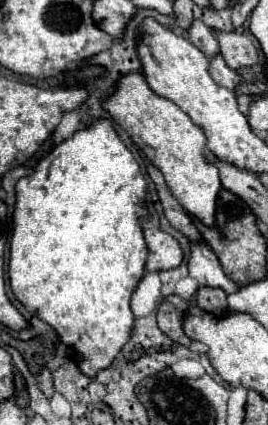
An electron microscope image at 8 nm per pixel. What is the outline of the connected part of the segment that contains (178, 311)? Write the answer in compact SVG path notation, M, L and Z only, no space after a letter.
M169 295L169 297L165 297L161 301L161 305L157 309L157 325L159 325L159 329L167 337L171 337L173 341L177 341L177 343L181 343L185 347L189 347L189 343L191 343L191 339L183 333L183 327L181 327L181 317L187 311L187 307L189 305L187 305L185 299L181 299L177 295Z

